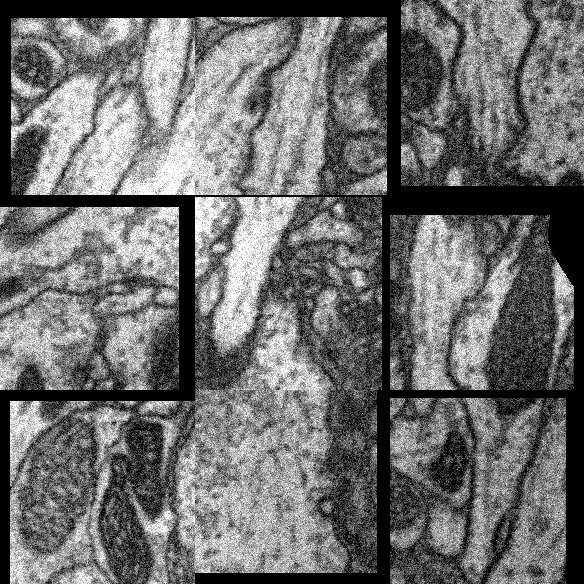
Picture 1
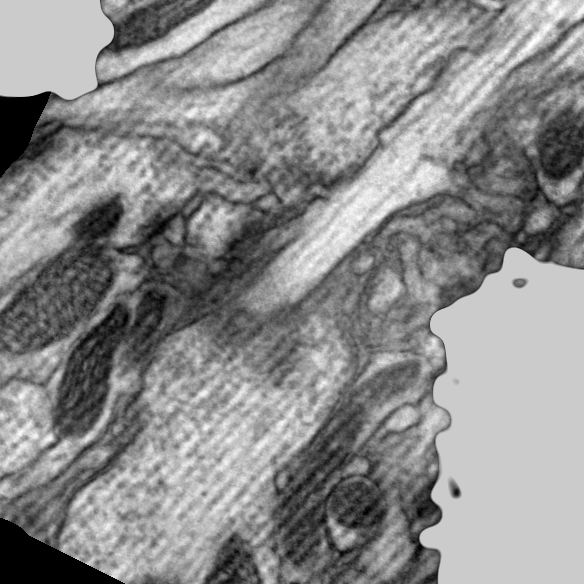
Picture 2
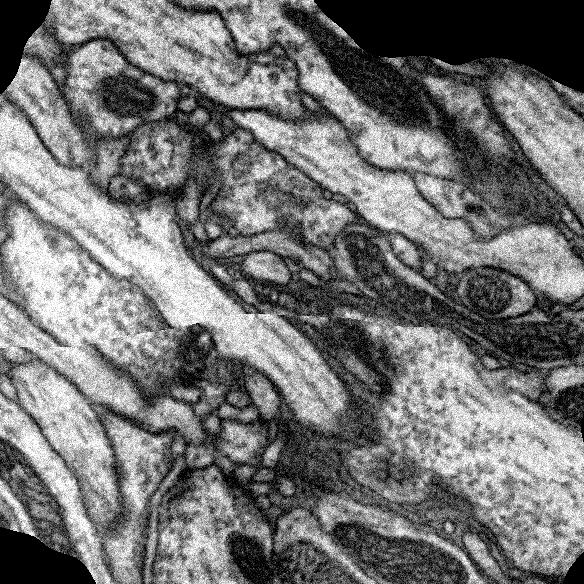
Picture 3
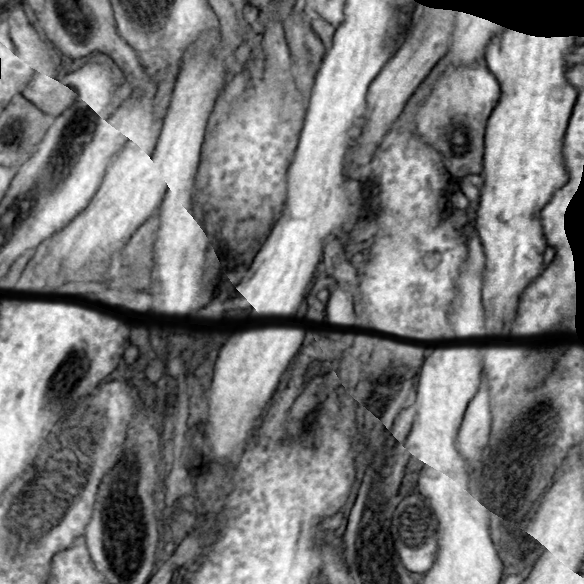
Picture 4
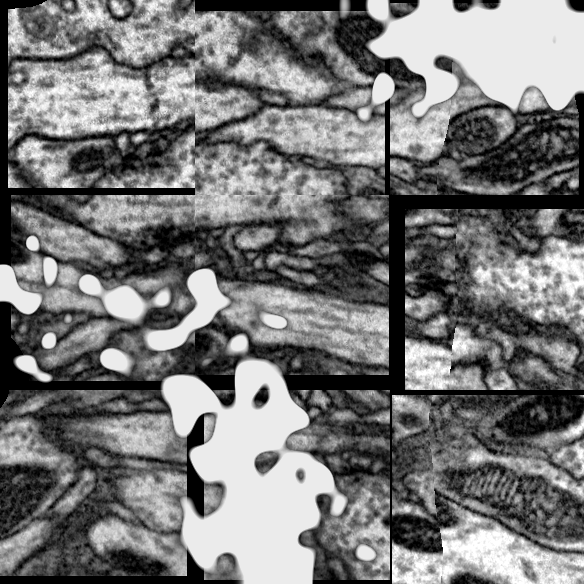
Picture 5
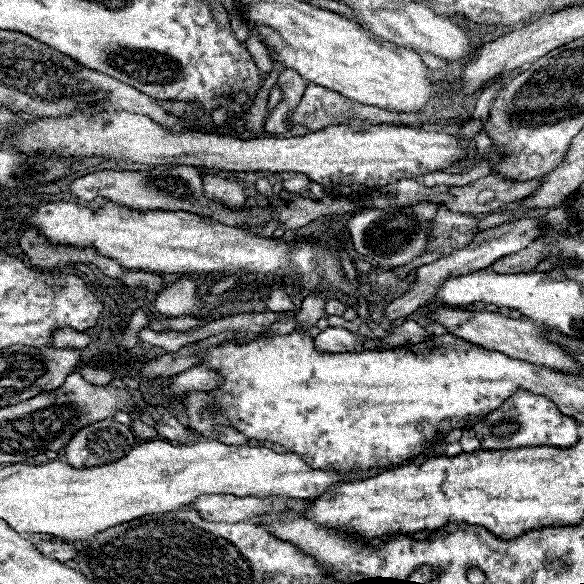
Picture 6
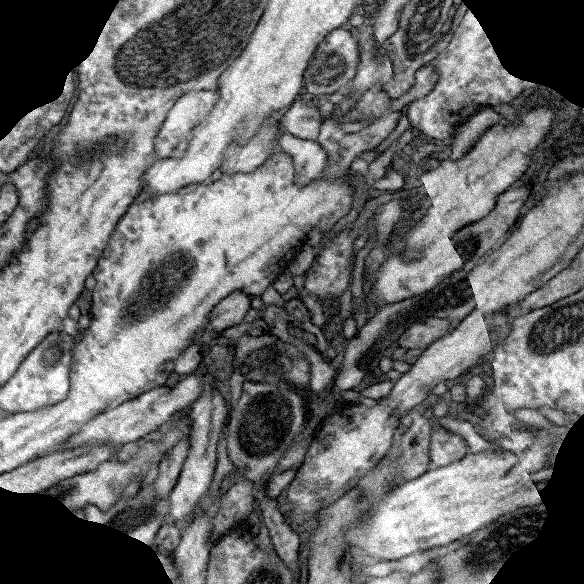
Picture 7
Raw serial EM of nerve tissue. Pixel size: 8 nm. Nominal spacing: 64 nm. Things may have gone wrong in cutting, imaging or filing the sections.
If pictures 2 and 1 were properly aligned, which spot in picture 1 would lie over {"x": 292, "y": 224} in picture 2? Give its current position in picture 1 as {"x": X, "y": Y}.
{"x": 204, "y": 293}

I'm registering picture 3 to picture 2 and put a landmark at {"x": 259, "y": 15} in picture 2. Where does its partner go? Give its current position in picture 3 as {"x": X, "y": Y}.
{"x": 32, "y": 403}

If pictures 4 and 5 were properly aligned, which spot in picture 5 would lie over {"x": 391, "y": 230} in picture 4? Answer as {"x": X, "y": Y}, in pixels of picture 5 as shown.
{"x": 187, "y": 208}

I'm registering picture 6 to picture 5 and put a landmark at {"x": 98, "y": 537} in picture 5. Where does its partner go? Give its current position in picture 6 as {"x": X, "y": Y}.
{"x": 473, "y": 47}

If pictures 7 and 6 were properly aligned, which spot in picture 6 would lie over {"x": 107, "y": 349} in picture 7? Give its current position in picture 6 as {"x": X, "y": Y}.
{"x": 457, "y": 397}

